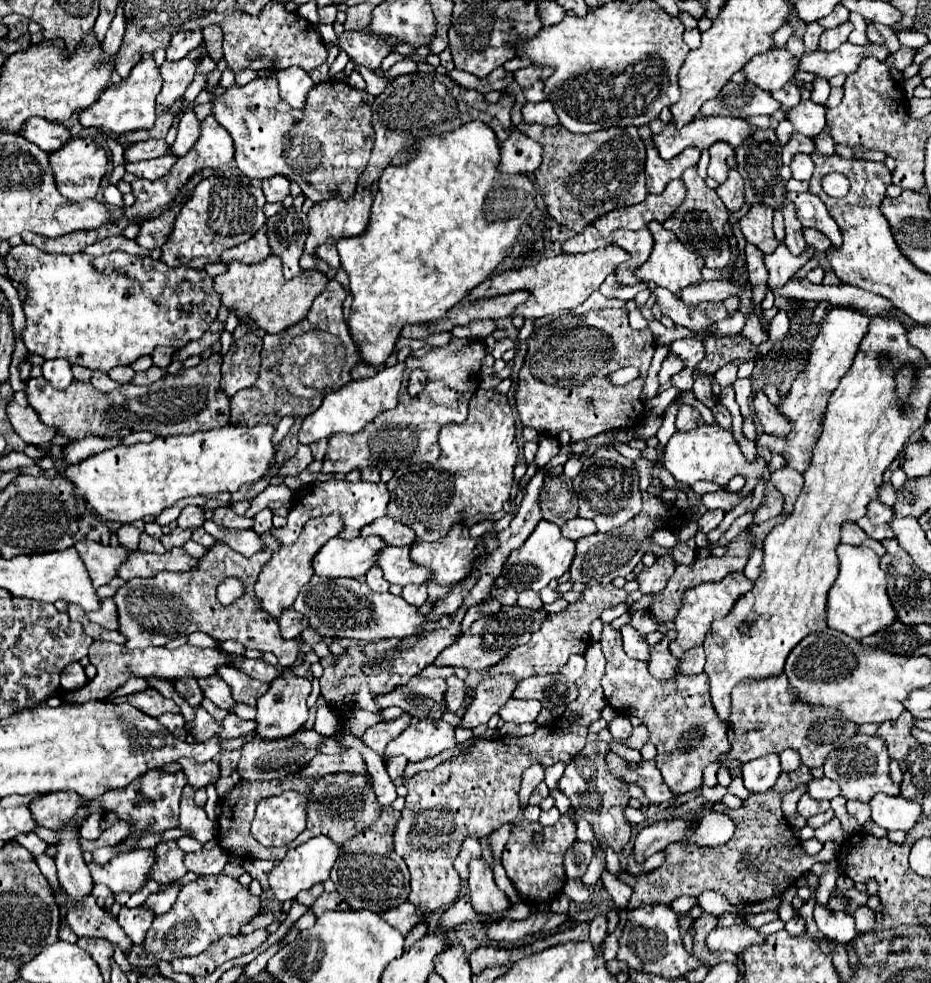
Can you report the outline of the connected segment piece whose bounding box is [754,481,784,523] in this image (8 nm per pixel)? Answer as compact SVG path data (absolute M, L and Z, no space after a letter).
M766 481L766 499L764 499L764 503L758 507L758 511L754 513L754 523L764 523L764 521L768 521L770 517L780 515L782 507L784 507L784 497L782 497L782 493L780 493L770 481Z

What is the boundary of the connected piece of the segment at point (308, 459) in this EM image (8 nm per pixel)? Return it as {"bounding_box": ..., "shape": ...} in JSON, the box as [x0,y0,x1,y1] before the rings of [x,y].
{"bounding_box":[280,445,312,477],"shape":[[[298,445],[298,451],[296,451],[296,455],[290,459],[290,461],[286,461],[282,467],[280,467],[280,475],[282,477],[288,477],[288,475],[298,475],[298,473],[302,473],[308,465],[312,463],[312,453],[310,453],[310,447],[308,445]]]}

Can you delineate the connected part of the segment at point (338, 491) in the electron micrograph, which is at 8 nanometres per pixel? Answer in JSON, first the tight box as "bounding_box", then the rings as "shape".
{"bounding_box":[272,479,390,545],"shape":[[[330,479],[330,481],[324,481],[324,483],[316,483],[316,487],[298,497],[294,501],[294,507],[290,509],[290,515],[288,515],[288,523],[280,529],[272,529],[272,535],[282,543],[282,545],[292,545],[304,523],[312,517],[320,517],[320,515],[328,515],[328,513],[338,513],[342,515],[344,519],[344,531],[342,531],[342,539],[354,539],[360,535],[362,527],[366,527],[368,523],[372,523],[374,519],[378,517],[384,517],[386,515],[386,507],[390,503],[390,493],[386,489],[384,483],[366,483],[366,481],[356,481],[356,483],[350,483],[350,481],[338,481],[338,479]]]}

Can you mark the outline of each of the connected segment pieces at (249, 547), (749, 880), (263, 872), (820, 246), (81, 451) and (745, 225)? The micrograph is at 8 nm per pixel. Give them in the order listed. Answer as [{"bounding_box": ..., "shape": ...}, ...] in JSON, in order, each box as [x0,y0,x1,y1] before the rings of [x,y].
[{"bounding_box":[204,521,266,557],"shape":[[[214,521],[204,523],[204,529],[216,539],[226,543],[228,547],[232,547],[234,551],[238,551],[244,557],[252,557],[254,553],[260,553],[266,549],[266,543],[252,531],[228,531],[224,527],[218,527]]]},{"bounding_box":[620,767,816,907],"shape":[[[802,767],[800,771],[792,773],[782,771],[772,791],[750,795],[738,809],[728,809],[726,805],[716,803],[712,809],[730,815],[732,821],[736,823],[732,839],[718,847],[700,847],[688,841],[678,841],[666,849],[666,863],[652,871],[650,875],[632,877],[622,873],[620,881],[638,887],[638,905],[632,899],[628,907],[644,907],[654,903],[670,905],[680,895],[696,897],[706,889],[720,891],[731,905],[756,903],[762,899],[782,895],[790,885],[794,885],[794,881],[802,873],[810,871],[810,867],[816,861],[814,857],[804,853],[800,841],[794,837],[780,809],[782,795],[792,791],[796,785],[807,784],[810,779],[812,775],[808,767]]]},{"bounding_box":[243,859,274,890],"shape":[[[246,859],[243,867],[253,879],[260,882],[264,890],[269,889],[268,874],[273,869],[274,864],[269,860]]]},{"bounding_box":[804,229,830,251],"shape":[[[804,229],[804,239],[816,251],[826,251],[830,247],[830,239],[822,231],[818,231],[818,229]]]},{"bounding_box":[64,439,120,463],"shape":[[[82,439],[82,441],[74,441],[64,449],[64,459],[70,461],[70,463],[80,463],[94,453],[102,453],[104,449],[116,447],[118,443],[120,443],[120,439]]]},{"bounding_box":[738,203,778,253],"shape":[[[758,203],[738,221],[740,231],[748,243],[754,243],[762,253],[772,253],[778,247],[778,239],[772,231],[772,215],[774,209]]]}]

